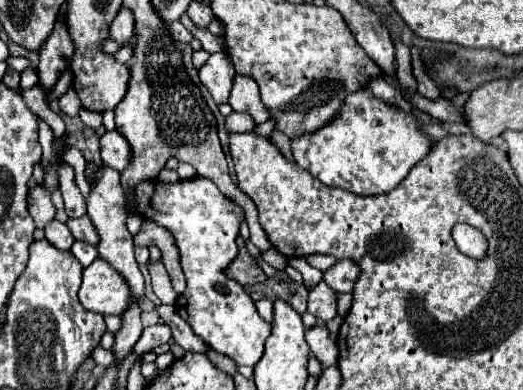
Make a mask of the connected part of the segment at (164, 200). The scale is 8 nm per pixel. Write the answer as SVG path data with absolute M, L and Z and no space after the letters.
M193 176L175 184L165 184L157 178L137 184L133 188L131 208L137 216L167 228L175 238L187 278L187 288L175 302L177 314L215 352L229 356L237 366L255 366L263 356L263 344L271 334L271 324L261 320L245 288L225 274L239 250L235 240L245 220L241 206L229 200L209 178Z

